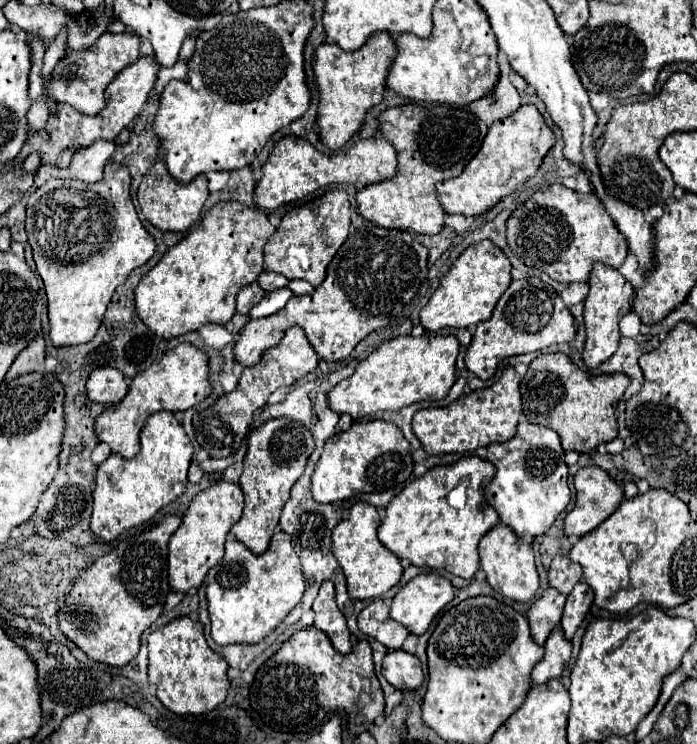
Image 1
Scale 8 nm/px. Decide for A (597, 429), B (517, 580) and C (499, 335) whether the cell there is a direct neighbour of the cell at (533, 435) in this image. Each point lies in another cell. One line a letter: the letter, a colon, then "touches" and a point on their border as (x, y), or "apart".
A: touches (551, 429)
B: touches (509, 527)
C: apart

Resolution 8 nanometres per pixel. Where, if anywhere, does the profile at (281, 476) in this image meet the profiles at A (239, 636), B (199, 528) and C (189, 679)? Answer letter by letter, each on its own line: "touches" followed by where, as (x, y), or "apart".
A: touches (249, 548)
B: touches (242, 508)
C: apart

